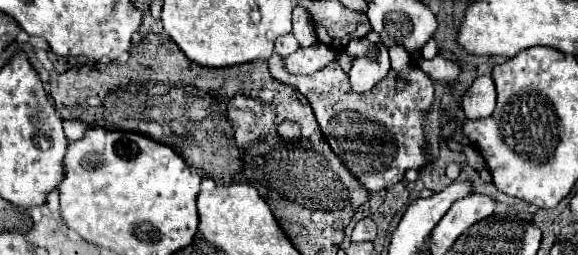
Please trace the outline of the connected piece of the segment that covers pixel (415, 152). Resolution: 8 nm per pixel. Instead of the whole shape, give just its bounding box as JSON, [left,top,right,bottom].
[269,47,435,191]

